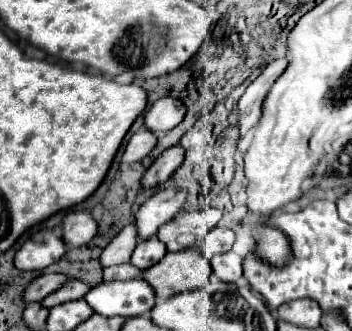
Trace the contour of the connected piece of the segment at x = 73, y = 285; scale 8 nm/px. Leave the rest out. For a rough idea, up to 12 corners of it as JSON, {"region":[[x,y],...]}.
{"region":[[68,280],[42,300],[44,308],[80,300],[90,290],[80,280]]}

